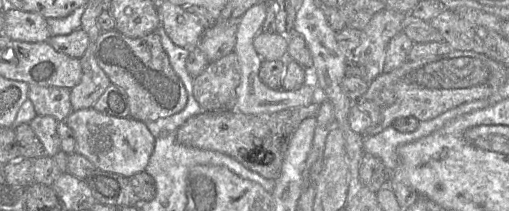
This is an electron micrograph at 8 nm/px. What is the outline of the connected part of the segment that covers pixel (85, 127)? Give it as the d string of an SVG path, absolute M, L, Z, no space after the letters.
M93 107L72 111L65 120L76 140L75 152L86 157L97 169L126 178L146 171L155 138L145 122L127 117L108 116Z

